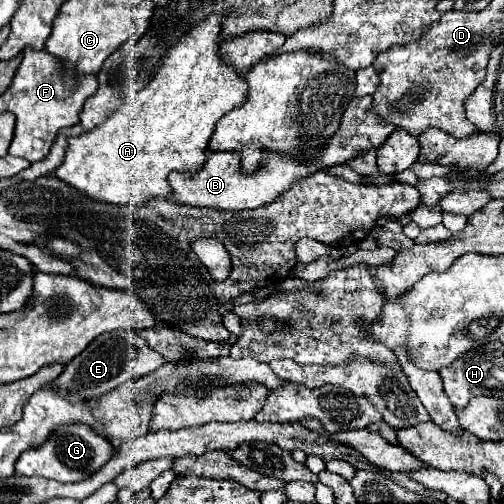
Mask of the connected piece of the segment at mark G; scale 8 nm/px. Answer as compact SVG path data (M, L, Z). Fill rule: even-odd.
M64 425L58 427L42 447L24 451L16 461L16 473L28 477L38 475L60 483L76 483L76 481L84 481L90 473L104 467L112 455L114 455L114 447L106 437L96 435L86 425Z

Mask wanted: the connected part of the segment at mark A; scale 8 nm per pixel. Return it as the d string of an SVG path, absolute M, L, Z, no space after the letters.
M212 13L212 15L208 15L208 19L200 25L200 27L194 27L188 35L184 35L182 39L180 39L180 43L178 45L174 45L172 49L168 49L168 53L166 53L166 57L164 57L164 65L162 65L162 69L154 75L154 79L146 85L146 89L142 89L142 91L126 91L126 103L116 111L116 113L112 113L100 127L96 127L96 129L92 129L92 131L88 131L88 133L84 133L84 135L80 135L80 137L72 137L70 139L70 145L68 145L68 151L66 151L66 159L64 159L64 163L54 171L54 175L60 179L60 181L64 181L64 183L68 183L68 185L72 185L74 189L78 189L80 193L84 193L88 199L94 199L94 201L100 201L100 203L110 203L110 205L132 205L132 207L136 207L136 205L146 205L148 201L152 201L152 199L156 199L156 197L162 197L162 199L166 199L170 193L172 193L172 189L168 187L168 181L166 181L166 177L168 177L168 173L170 171L196 171L196 169L200 169L202 167L202 163L206 161L206 149L208 149L208 141L210 141L210 137L212 137L212 133L214 133L214 125L216 125L216 121L222 117L222 115L226 115L230 109L236 109L238 105L242 105L242 101L244 101L244 97L246 97L246 91L248 91L248 85L246 85L246 81L236 73L236 69L234 67L230 67L230 65L224 65L222 61L220 61L220 19L222 19L222 15L216 15L216 13Z

